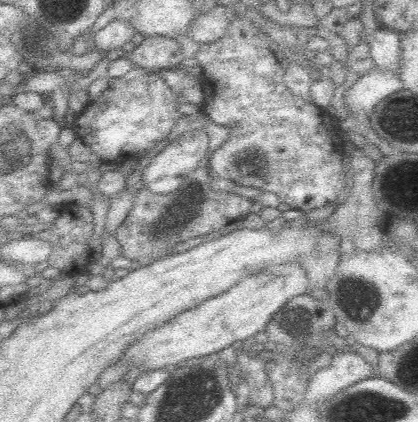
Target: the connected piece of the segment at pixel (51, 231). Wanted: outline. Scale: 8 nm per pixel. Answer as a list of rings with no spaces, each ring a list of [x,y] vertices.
[[[68,203],[64,209],[60,209],[60,213],[56,221],[40,233],[33,234],[38,239],[43,239],[50,243],[52,247],[49,258],[44,262],[47,268],[56,267],[61,272],[69,274],[85,274],[85,269],[89,262],[94,257],[93,251],[90,249],[88,240],[91,238],[93,232],[93,217],[91,209],[85,204]]]

